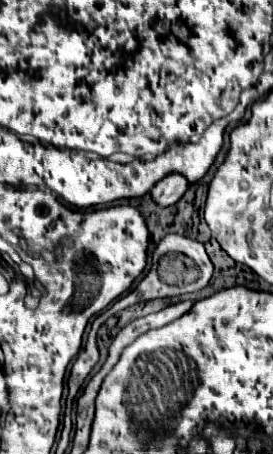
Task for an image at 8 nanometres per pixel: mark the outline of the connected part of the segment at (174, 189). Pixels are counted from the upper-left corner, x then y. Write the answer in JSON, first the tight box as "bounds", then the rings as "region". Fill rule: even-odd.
{"bounds":[150,174,188,206],"region":[[[170,174],[152,188],[150,196],[158,206],[172,206],[182,198],[186,188],[188,188],[188,182],[186,182],[184,176]]]}

